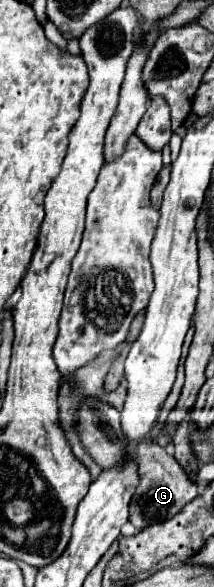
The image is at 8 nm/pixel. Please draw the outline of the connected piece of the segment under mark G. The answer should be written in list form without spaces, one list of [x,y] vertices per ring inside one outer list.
[[[144,440],[140,448],[136,448],[136,458],[138,458],[138,472],[140,472],[140,484],[134,492],[134,498],[130,502],[130,522],[144,530],[144,526],[168,520],[176,516],[188,502],[192,502],[198,494],[196,482],[188,478],[184,468],[176,462],[176,458],[166,452],[162,446],[156,442]]]

